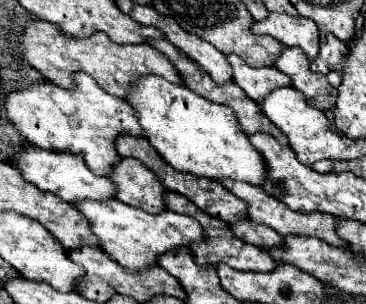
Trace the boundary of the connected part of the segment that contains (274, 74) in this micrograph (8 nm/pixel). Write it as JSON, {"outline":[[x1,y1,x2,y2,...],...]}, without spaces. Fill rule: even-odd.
{"outline":[[228,55,228,63,234,69,234,83,242,87,242,91,254,99,256,103,262,103,268,91,274,91,276,87,290,87,292,81,288,75,278,71,276,67,262,67,254,69,246,65,238,55]]}

